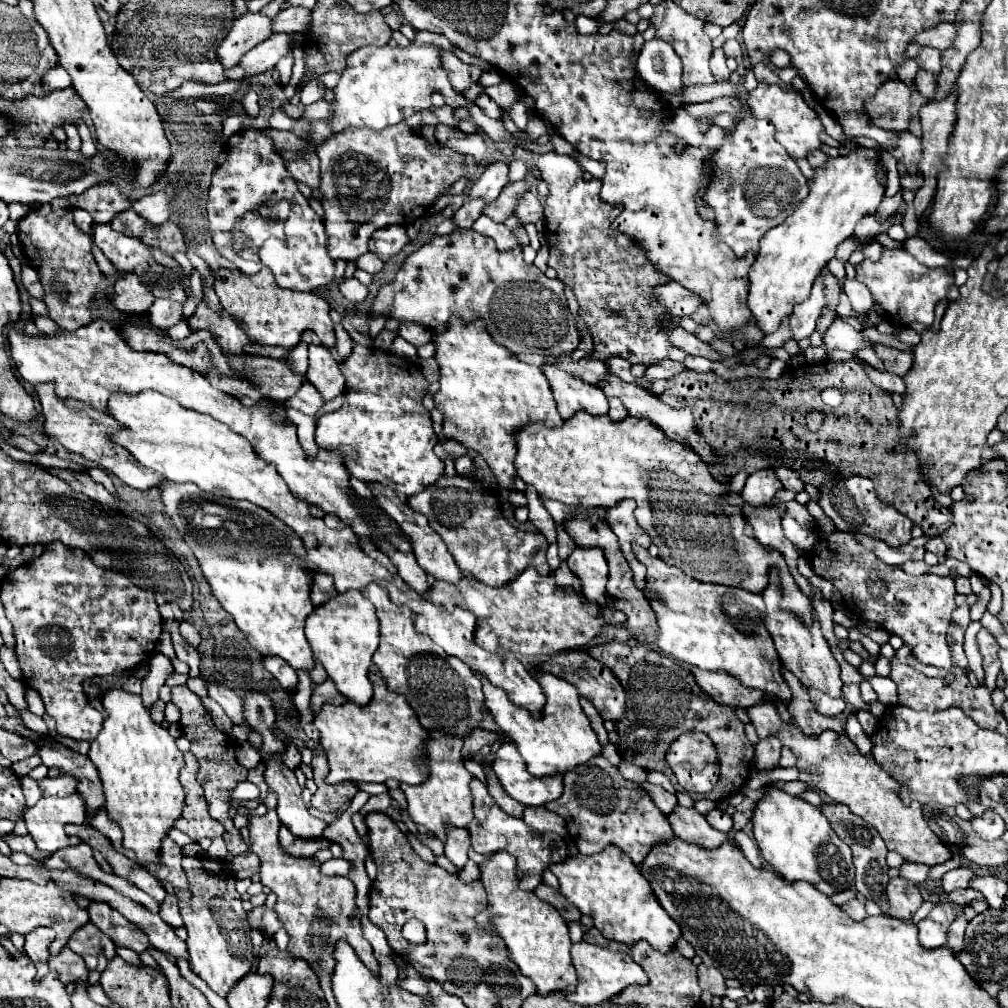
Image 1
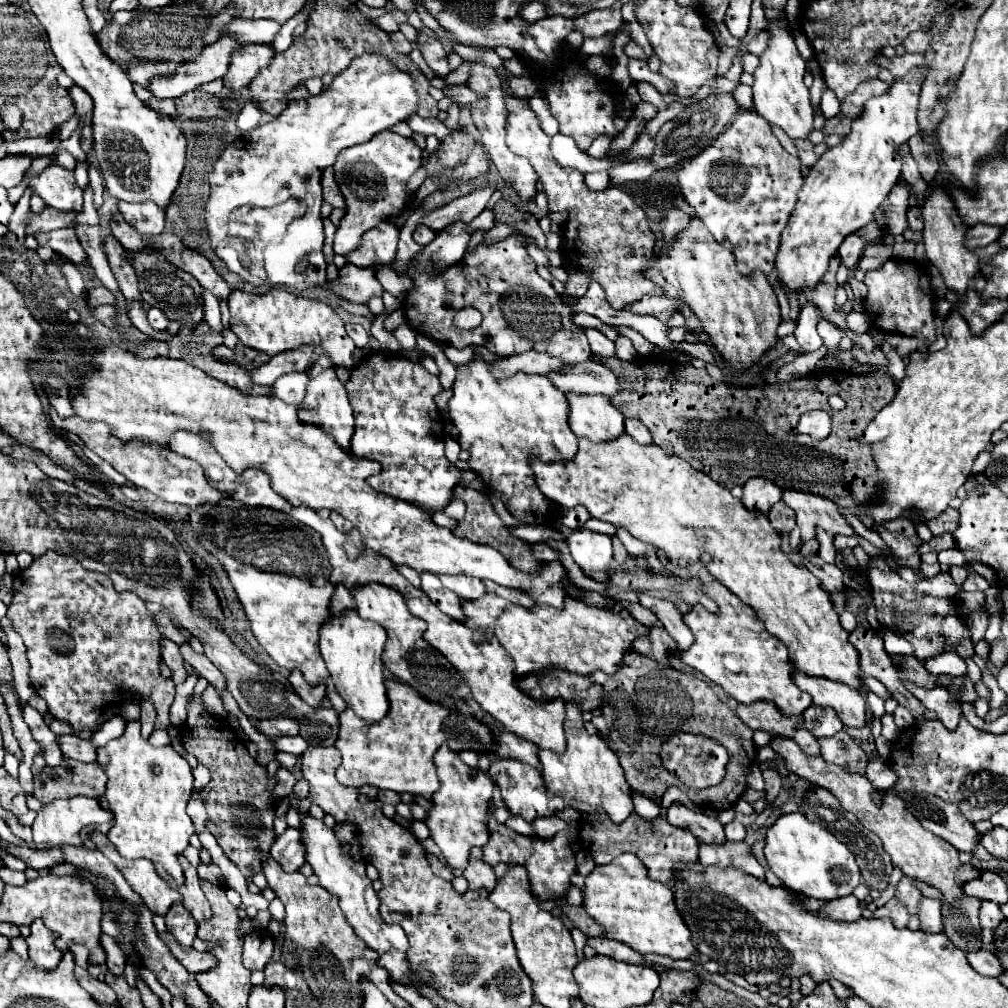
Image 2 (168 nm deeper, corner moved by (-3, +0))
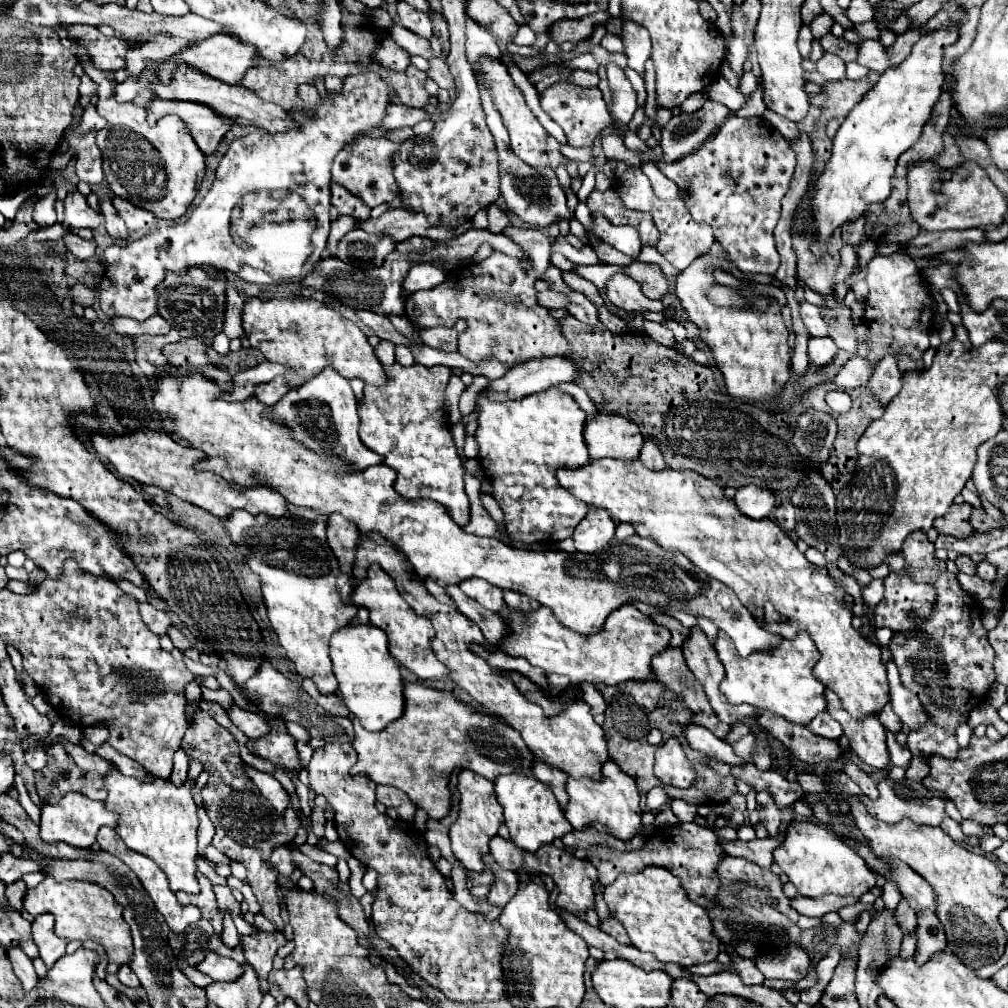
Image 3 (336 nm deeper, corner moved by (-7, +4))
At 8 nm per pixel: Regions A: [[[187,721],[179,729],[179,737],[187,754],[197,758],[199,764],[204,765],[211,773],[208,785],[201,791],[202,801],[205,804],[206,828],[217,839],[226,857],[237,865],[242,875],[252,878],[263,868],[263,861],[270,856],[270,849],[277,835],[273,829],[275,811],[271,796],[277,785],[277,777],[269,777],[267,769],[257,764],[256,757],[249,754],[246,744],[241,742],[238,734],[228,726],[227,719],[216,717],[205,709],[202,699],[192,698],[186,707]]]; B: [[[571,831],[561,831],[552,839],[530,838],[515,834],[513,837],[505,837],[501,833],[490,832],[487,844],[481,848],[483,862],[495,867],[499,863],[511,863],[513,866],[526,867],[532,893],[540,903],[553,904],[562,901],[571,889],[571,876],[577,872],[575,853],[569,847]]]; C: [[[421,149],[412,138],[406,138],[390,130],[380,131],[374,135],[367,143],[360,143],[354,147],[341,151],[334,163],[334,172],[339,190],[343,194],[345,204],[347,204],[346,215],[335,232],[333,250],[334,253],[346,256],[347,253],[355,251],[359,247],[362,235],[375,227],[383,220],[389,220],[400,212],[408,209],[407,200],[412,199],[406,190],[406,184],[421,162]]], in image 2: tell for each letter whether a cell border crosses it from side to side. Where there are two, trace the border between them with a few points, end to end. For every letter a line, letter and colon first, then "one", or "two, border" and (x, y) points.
A: one
B: one
C: one

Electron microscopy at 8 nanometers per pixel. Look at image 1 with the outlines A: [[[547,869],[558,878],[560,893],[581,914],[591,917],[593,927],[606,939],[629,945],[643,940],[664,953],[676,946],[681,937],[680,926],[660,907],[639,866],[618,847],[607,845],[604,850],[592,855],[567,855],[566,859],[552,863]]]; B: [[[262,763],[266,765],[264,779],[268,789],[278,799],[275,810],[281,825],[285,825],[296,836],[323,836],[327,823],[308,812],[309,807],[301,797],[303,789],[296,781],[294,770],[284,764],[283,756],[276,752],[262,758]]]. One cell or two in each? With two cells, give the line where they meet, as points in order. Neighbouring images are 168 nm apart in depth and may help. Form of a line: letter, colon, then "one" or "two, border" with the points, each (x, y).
A: one
B: one

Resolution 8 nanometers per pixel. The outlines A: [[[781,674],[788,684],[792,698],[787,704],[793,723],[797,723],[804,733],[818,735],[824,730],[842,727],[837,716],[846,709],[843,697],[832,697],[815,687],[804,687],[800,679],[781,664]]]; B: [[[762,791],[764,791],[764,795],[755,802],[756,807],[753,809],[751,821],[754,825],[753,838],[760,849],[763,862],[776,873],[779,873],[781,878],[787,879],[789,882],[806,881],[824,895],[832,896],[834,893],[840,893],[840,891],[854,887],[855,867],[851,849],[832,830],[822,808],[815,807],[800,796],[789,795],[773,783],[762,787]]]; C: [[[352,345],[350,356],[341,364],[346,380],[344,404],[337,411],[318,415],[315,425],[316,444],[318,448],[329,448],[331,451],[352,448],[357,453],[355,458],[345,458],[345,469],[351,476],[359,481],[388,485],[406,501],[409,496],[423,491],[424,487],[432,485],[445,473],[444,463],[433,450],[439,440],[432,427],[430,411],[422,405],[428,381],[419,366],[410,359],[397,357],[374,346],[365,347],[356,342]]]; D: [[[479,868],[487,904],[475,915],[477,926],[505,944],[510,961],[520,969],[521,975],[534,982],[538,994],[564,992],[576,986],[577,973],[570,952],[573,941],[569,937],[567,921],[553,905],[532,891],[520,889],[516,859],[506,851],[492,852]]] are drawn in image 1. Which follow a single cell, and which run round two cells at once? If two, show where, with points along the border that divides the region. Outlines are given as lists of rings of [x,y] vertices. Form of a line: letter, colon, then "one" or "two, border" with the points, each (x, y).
A: two, border (807, 687), (806, 691), (812, 706), (817, 711), (833, 717)
B: one
C: one
D: one

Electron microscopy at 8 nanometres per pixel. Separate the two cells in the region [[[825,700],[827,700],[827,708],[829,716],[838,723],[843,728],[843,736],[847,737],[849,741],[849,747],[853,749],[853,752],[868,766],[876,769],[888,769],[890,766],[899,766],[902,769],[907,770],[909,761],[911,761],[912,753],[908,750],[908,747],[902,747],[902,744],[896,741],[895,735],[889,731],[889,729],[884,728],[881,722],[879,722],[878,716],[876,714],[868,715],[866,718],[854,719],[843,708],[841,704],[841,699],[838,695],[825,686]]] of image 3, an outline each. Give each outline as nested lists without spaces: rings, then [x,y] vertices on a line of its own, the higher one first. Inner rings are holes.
[[[825,686],[825,700],[829,716],[843,728],[843,736],[847,737],[849,747],[868,766],[876,769],[890,767],[890,755],[886,744],[886,734],[883,725],[876,714],[866,718],[854,719],[843,708],[838,695]]]
[[[884,728],[886,734],[886,744],[890,755],[890,766],[899,766],[907,770],[909,761],[911,761],[912,753],[908,747],[902,747],[902,744],[896,741],[895,735]]]

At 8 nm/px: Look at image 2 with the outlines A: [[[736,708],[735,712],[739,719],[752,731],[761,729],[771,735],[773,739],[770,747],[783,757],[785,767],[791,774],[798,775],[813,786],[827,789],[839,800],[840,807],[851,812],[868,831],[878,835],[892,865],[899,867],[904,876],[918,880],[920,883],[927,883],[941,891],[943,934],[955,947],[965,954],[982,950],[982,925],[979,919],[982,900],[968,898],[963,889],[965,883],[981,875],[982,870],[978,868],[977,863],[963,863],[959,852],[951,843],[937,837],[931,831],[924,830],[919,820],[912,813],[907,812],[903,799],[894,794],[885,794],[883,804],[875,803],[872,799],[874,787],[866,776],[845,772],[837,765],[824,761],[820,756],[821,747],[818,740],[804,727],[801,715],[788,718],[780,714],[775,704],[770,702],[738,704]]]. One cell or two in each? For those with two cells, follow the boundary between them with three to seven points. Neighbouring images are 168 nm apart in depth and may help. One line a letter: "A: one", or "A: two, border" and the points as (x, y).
A: two, border (773, 738), (775, 736), (782, 736), (791, 739), (803, 753), (809, 756), (819, 756)

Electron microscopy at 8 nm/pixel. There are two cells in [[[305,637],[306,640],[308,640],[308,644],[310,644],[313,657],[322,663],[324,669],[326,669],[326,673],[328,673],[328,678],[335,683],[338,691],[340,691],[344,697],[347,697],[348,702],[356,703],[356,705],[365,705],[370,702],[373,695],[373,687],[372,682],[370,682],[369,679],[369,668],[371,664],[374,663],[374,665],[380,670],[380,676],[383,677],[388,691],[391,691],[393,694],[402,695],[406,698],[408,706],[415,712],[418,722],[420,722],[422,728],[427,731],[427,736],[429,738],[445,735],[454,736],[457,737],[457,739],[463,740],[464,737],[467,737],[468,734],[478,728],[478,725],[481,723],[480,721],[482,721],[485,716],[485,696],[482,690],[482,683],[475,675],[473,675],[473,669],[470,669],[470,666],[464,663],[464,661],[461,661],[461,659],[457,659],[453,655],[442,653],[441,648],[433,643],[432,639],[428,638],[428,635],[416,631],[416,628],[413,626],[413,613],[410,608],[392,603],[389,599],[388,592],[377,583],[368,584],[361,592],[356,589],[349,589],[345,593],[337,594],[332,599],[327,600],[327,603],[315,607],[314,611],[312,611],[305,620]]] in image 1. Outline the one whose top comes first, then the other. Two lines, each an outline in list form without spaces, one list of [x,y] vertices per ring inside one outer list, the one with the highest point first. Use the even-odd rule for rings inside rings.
[[[370,583],[361,592],[372,600],[376,609],[379,644],[372,662],[380,670],[388,691],[406,698],[429,738],[445,735],[463,740],[475,731],[486,708],[482,683],[473,675],[473,669],[461,659],[442,653],[428,635],[416,631],[410,608],[392,603],[381,585]]]
[[[356,589],[337,594],[327,603],[315,607],[305,620],[305,637],[313,657],[320,661],[338,691],[348,702],[365,705],[373,695],[369,668],[379,644],[379,621],[376,609],[368,596]]]

